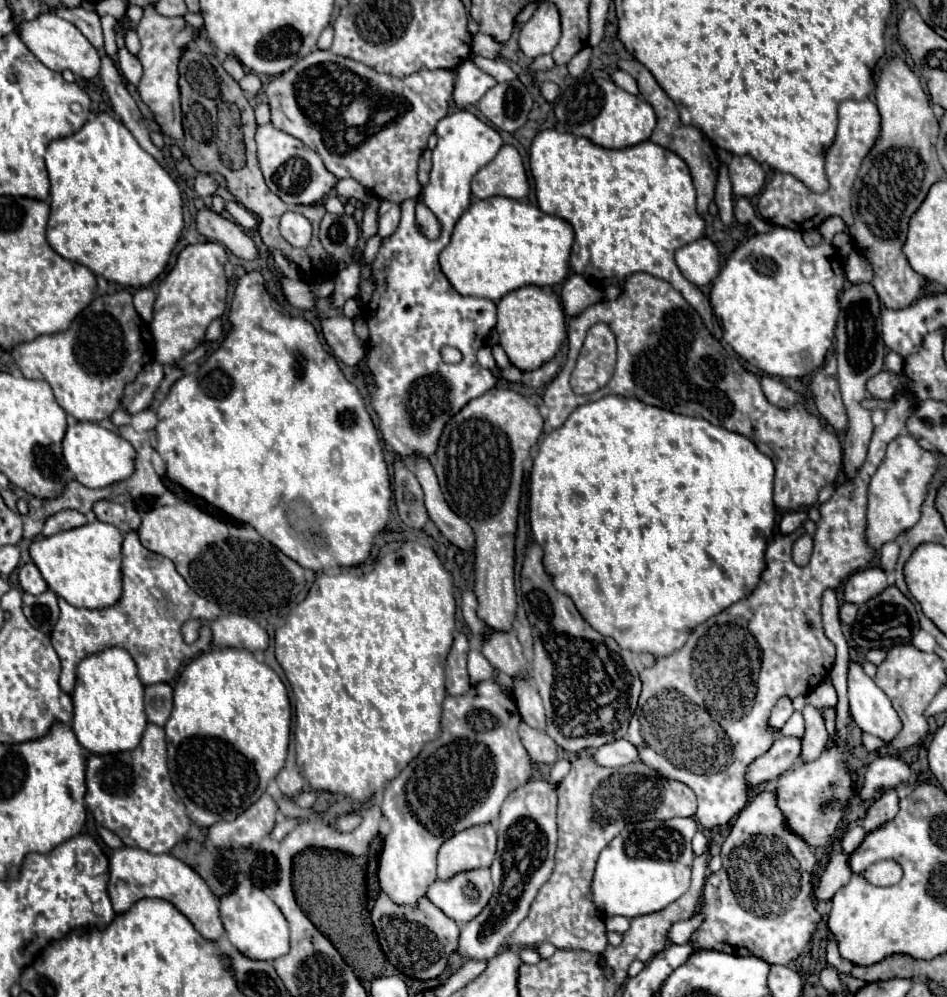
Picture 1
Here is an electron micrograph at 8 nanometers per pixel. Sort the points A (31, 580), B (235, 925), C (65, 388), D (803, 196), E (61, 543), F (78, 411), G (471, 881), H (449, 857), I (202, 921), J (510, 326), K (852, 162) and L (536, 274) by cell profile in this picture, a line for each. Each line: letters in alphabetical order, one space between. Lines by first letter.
A
B
C F
D K
E
G
H
I
J
L

